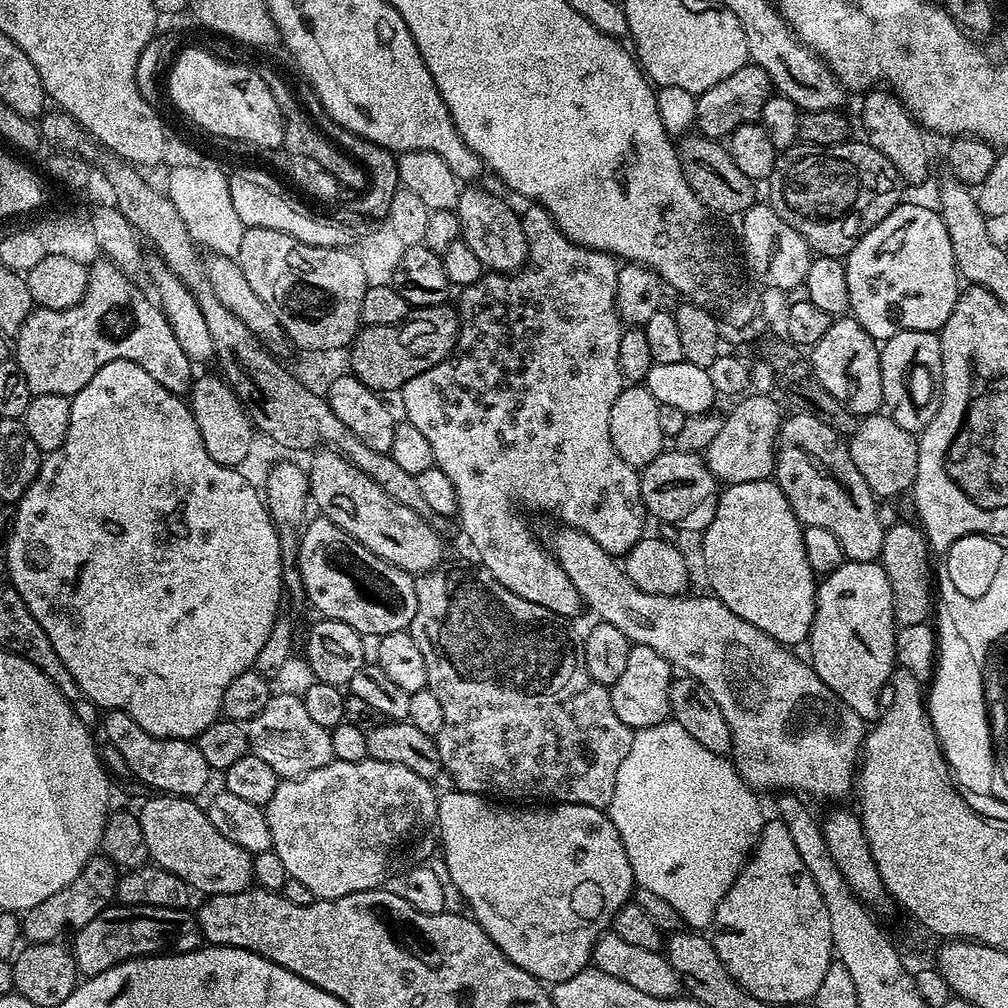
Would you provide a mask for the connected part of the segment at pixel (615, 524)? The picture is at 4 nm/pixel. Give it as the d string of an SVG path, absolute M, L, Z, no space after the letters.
M528 206L520 216L522 230L528 236L528 259L524 267L515 274L501 274L489 271L470 287L459 293L458 315L460 317L460 335L456 337L454 354L447 356L438 366L426 370L426 374L418 374L418 378L410 378L403 388L399 389L400 404L404 407L403 419L415 426L430 442L430 450L434 450L434 464L450 478L456 495L458 521L464 527L468 540L474 551L480 555L479 563L483 571L489 572L506 590L518 594L518 598L526 598L526 602L534 602L534 606L546 606L554 614L565 618L573 618L582 612L582 601L578 590L566 578L555 558L548 560L532 560L532 532L524 528L524 520L512 509L515 500L521 500L532 508L545 508L560 519L561 525L577 528L582 534L594 538L602 550L617 558L623 557L645 535L644 518L646 511L643 498L640 497L640 477L637 469L631 468L614 450L610 442L610 406L614 406L614 398L626 387L624 375L618 366L618 342L622 331L622 321L616 312L616 270L618 260L606 252L593 248L583 248L570 237L564 236L562 230L554 222L554 218L545 208Z

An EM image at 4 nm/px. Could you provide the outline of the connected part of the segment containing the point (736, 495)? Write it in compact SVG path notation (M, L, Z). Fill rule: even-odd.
M771 479L730 484L719 493L720 501L712 512L708 529L703 529L705 566L709 571L708 585L720 600L738 618L758 626L770 638L785 646L803 645L812 633L816 613L817 573L806 562L804 528L794 514L788 496Z

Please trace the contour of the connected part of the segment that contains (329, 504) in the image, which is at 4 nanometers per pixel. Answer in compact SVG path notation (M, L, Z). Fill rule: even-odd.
M320 450L315 453L312 465L307 465L308 491L313 505L317 504L319 515L334 522L346 534L353 536L366 550L378 554L386 562L398 566L404 572L423 574L441 567L444 556L444 544L440 536L428 525L425 517L418 515L410 506L402 506L402 502L394 502L390 494L386 494L362 470L358 470L350 461L335 450Z

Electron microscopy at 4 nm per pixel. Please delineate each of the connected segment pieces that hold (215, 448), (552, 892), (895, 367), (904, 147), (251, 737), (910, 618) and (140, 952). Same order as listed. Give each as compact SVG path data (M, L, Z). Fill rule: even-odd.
M197 375L193 379L190 407L194 414L194 422L198 422L198 434L202 434L206 454L210 454L210 458L214 458L214 462L222 466L236 468L252 452L254 425L244 408L244 403L237 398L236 391L228 385L227 380L216 376Z
M451 791L445 796L443 793L439 797L435 823L440 824L440 844L444 847L442 857L446 866L449 867L450 877L461 892L463 903L468 908L469 906L472 907L470 909L472 919L477 920L482 926L482 930L486 930L486 934L492 939L494 946L498 946L498 950L502 950L502 954L506 954L506 958L510 962L514 962L514 966L526 970L535 980L551 986L558 982L566 982L566 978L574 978L574 974L578 974L582 969L589 967L592 951L598 942L598 938L611 929L612 919L618 914L618 910L623 904L629 903L634 896L630 858L626 858L622 838L618 834L614 822L608 817L607 811L585 804L562 804L559 802L553 803L551 806L544 806L548 808L536 808L540 806L503 808L500 805L503 803L487 796L481 796L478 792Z
M909 330L908 332L899 332L894 334L890 339L883 341L880 350L880 365L882 366L882 390L886 390L884 395L884 403L882 405L883 411L894 422L898 422L898 426L902 426L902 430L913 434L919 434L923 432L924 428L934 418L934 414L938 410L940 405L938 399L938 389L942 379L942 370L934 370L932 374L932 368L928 364L920 364L920 376L912 378L912 388L908 388L908 378L902 378L904 376L904 368L908 364L904 364L908 358L912 358L912 346L914 342L926 342L926 340L933 340L937 333L934 332L919 332L918 330ZM900 346L906 346L904 352L900 354ZM886 368L888 368L888 380L886 380ZM930 372L934 376L932 385L930 386L930 380L928 380L928 374Z
M880 90L869 91L863 97L864 109L860 112L860 124L864 127L863 139L874 146L878 154L890 158L901 180L909 185L920 184L928 176L928 144L924 141L925 133L895 94L888 90L876 91Z
M288 692L281 696L280 693L274 694L257 716L247 721L246 727L251 755L262 758L262 762L266 762L266 766L273 768L281 778L301 776L310 770L318 770L334 759L330 746L331 731L318 726L309 717L299 695L291 696Z
M915 523L912 524L896 524L893 528L891 525L885 531L879 559L886 570L886 578L890 578L894 614L897 625L902 628L925 623L932 608L932 596L934 600L934 576L931 571L928 573L928 542L923 531Z
M113 903L103 908L80 932L75 933L70 947L74 954L77 973L87 978L110 970L110 966L133 960L139 956L154 956L174 952L192 952L201 947L200 924L187 907L167 908L166 906L134 906Z

